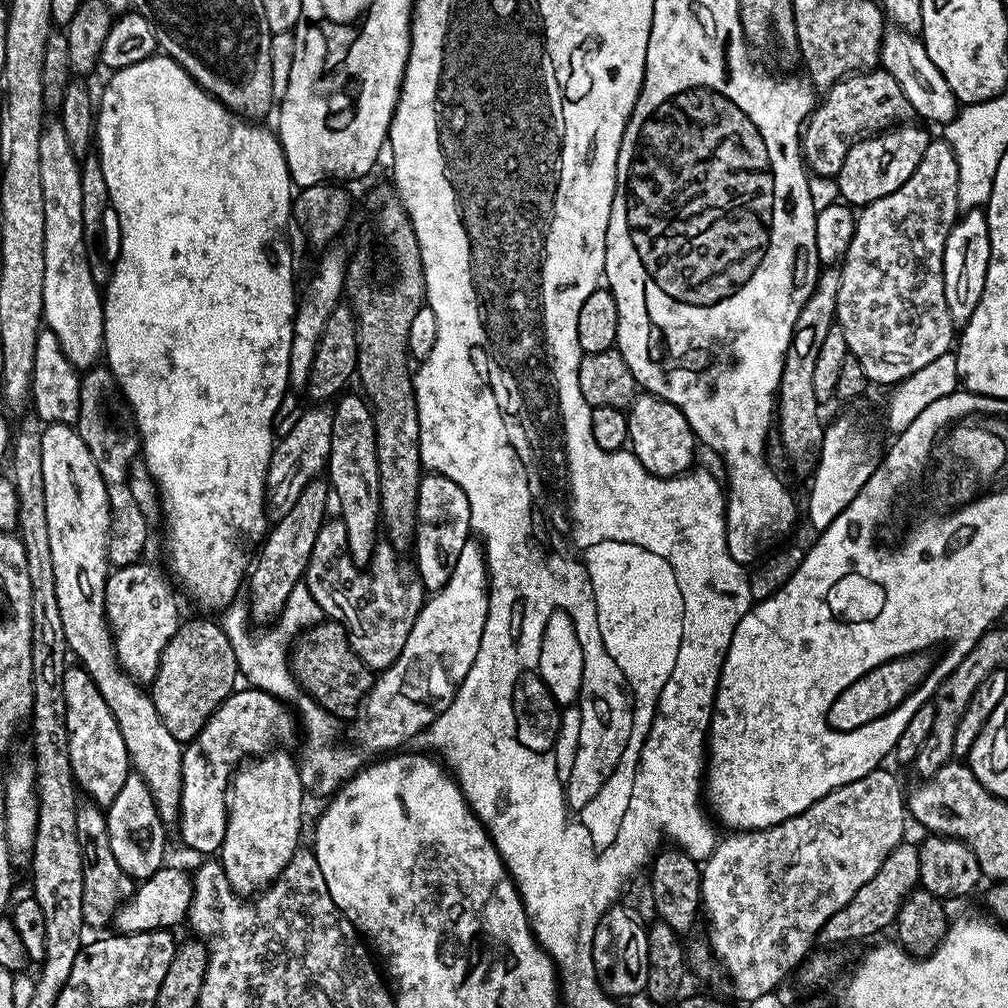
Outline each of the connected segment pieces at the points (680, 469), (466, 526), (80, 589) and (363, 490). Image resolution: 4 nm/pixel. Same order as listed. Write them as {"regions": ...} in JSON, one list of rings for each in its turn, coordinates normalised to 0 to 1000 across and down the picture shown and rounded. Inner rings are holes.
{"regions":[[[[635,391],[622,406],[622,411],[625,446],[642,468],[657,473],[677,472],[688,463],[687,455],[690,452],[692,438],[673,403],[652,393]]],[[[432,470],[418,471],[411,537],[412,566],[426,588],[438,585],[438,581],[446,577],[446,569],[450,565],[450,558],[454,558],[454,550],[458,550],[458,542],[466,539],[467,509],[466,498],[462,498],[462,490],[458,490],[458,482],[454,482],[454,478],[446,478],[446,474]]],[[[70,421],[47,422],[42,431],[42,474],[46,482],[46,522],[50,526],[50,554],[54,554],[54,582],[58,588],[58,605],[62,609],[62,625],[65,625],[67,646],[76,651],[78,658],[93,673],[93,681],[105,692],[105,700],[109,700],[109,708],[113,708],[113,716],[117,716],[117,724],[121,724],[121,736],[125,736],[127,753],[134,769],[139,770],[153,792],[153,800],[165,819],[178,814],[179,797],[181,796],[181,752],[183,742],[180,735],[165,724],[165,716],[157,708],[150,689],[136,679],[115,652],[115,642],[111,636],[111,624],[105,613],[105,577],[109,561],[105,542],[109,526],[109,502],[105,482],[101,478],[101,470],[97,470],[97,462],[93,458],[93,450],[85,446],[85,438],[81,438],[78,429]]],[[[360,392],[336,394],[329,412],[329,434],[323,475],[331,485],[331,496],[337,499],[336,515],[343,522],[345,548],[351,559],[364,562],[373,547],[377,515],[377,483],[375,482],[375,450],[373,449],[373,414],[369,402]]]]}

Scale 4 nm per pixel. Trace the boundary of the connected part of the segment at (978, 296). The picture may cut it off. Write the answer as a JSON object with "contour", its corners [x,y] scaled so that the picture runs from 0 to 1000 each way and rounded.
{"contour":[[[971,206],[959,207],[942,228],[937,249],[938,308],[942,308],[945,322],[954,323],[962,319],[962,312],[970,308],[970,300],[974,300],[974,288],[978,288],[978,268],[981,264],[982,228],[979,213]]]}

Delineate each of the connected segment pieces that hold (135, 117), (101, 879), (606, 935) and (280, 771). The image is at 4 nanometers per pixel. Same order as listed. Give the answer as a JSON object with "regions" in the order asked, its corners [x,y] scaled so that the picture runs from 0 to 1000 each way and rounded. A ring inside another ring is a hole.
{"regions":[[[[156,54],[145,58],[141,62],[133,62],[133,65],[116,67],[110,72],[107,84],[103,87],[103,92],[98,92],[97,106],[95,108],[95,137],[94,146],[97,148],[101,171],[105,173],[105,188],[109,199],[110,209],[113,211],[113,218],[119,221],[119,251],[114,251],[111,263],[111,275],[107,278],[105,287],[102,289],[103,299],[103,353],[105,363],[111,369],[111,374],[119,383],[119,388],[123,390],[124,397],[131,404],[131,412],[135,415],[135,426],[139,429],[139,442],[141,445],[141,455],[143,461],[149,466],[153,478],[159,484],[162,499],[165,501],[165,512],[167,508],[167,552],[171,555],[171,563],[175,566],[175,571],[179,574],[179,579],[199,599],[202,603],[225,604],[226,600],[235,594],[234,586],[239,586],[240,576],[247,566],[248,561],[252,556],[252,549],[257,545],[267,523],[268,516],[264,511],[264,501],[262,498],[262,481],[266,474],[266,459],[270,453],[272,443],[272,432],[270,433],[270,420],[274,417],[274,412],[278,409],[278,400],[282,397],[282,392],[288,389],[286,379],[286,364],[288,363],[288,343],[290,342],[290,317],[294,314],[296,305],[296,288],[294,292],[294,278],[290,275],[290,250],[286,247],[286,242],[282,239],[281,226],[285,224],[286,218],[292,214],[292,184],[290,174],[286,168],[286,159],[282,156],[282,150],[278,144],[277,134],[266,127],[261,127],[261,122],[251,121],[241,115],[230,111],[219,99],[213,99],[211,95],[192,77],[179,63],[169,59],[162,54]]],[[[83,796],[76,801],[77,839],[81,843],[81,907],[88,922],[103,921],[112,916],[119,898],[131,888],[133,874],[125,868],[109,843],[109,827],[104,803],[98,798]]],[[[609,899],[593,915],[587,936],[589,962],[602,988],[631,988],[642,978],[642,924],[629,906],[621,900]]],[[[267,744],[239,757],[228,775],[226,818],[216,852],[235,889],[250,891],[261,886],[299,840],[304,787],[295,755],[282,745],[286,744]]]]}

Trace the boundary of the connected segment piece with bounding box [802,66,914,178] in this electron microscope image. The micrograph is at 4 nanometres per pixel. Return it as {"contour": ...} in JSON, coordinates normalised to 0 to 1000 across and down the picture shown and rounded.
{"contour":[[[873,65],[866,67],[864,71],[849,71],[845,75],[840,75],[839,78],[831,80],[827,86],[820,88],[816,92],[815,98],[806,108],[805,115],[802,116],[796,127],[796,154],[801,166],[807,172],[810,170],[813,175],[827,177],[833,171],[839,153],[850,139],[862,133],[878,130],[893,122],[904,120],[906,115],[903,101],[899,99],[895,86],[883,72],[877,70]]]}

